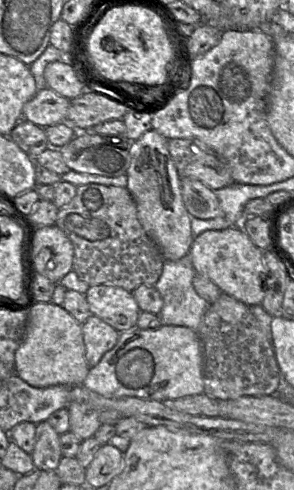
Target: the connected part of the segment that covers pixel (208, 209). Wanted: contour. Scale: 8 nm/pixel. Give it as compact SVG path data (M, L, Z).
M181 177L180 186L185 208L192 217L202 220L224 217L224 211L214 191L201 181Z

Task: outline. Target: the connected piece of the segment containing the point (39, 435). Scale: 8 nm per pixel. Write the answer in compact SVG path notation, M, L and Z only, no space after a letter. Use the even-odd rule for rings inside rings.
M47 420L36 425L35 447L31 457L36 469L55 471L63 457L60 435Z

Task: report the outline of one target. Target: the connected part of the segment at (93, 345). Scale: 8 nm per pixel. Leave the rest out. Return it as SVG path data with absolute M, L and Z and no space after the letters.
M95 315L89 316L82 324L87 365L96 366L103 355L117 343L119 332Z

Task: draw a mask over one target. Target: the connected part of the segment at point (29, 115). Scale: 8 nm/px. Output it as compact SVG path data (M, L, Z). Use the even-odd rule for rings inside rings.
M50 88L38 91L23 107L23 118L46 128L58 123L68 123L70 99L60 96Z

